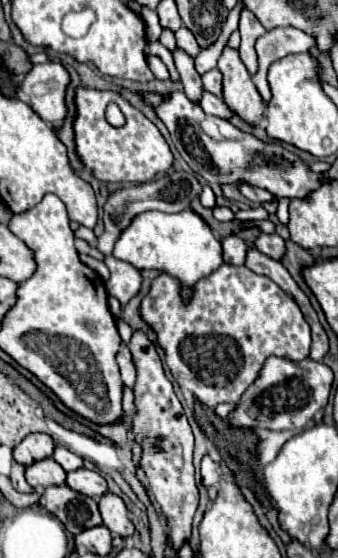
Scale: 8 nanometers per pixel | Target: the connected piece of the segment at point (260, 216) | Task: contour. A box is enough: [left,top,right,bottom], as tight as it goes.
[235,206,269,221]

